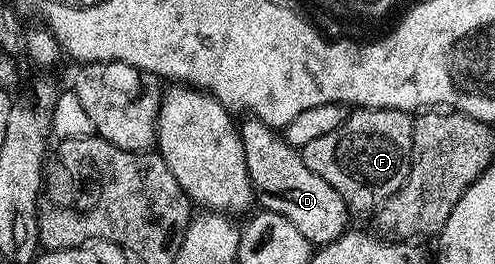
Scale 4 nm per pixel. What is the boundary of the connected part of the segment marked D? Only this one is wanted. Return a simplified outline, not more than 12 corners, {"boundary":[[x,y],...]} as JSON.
{"boundary":[[239,124],[259,206],[313,245],[350,227],[338,189],[279,130]]}

